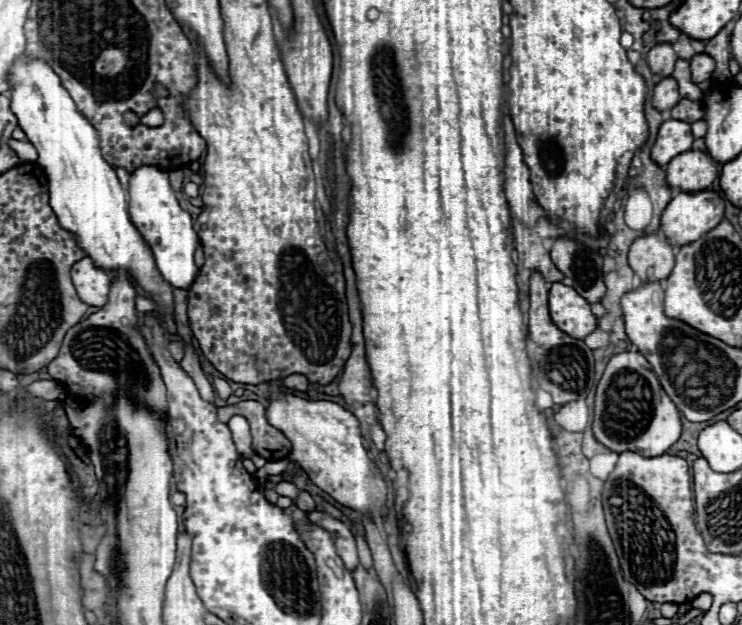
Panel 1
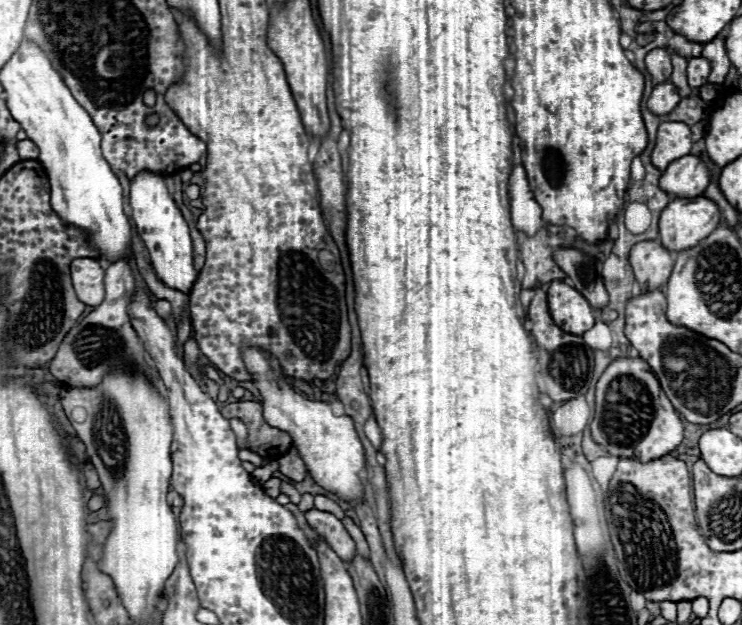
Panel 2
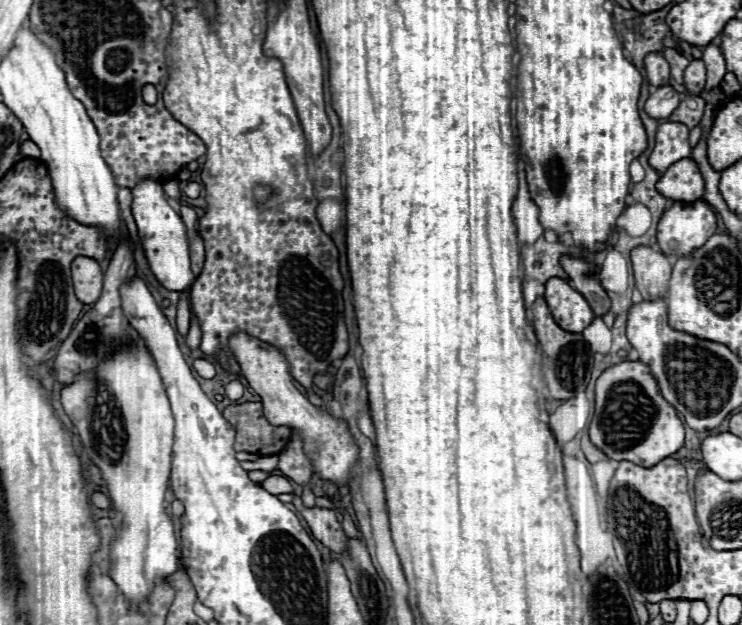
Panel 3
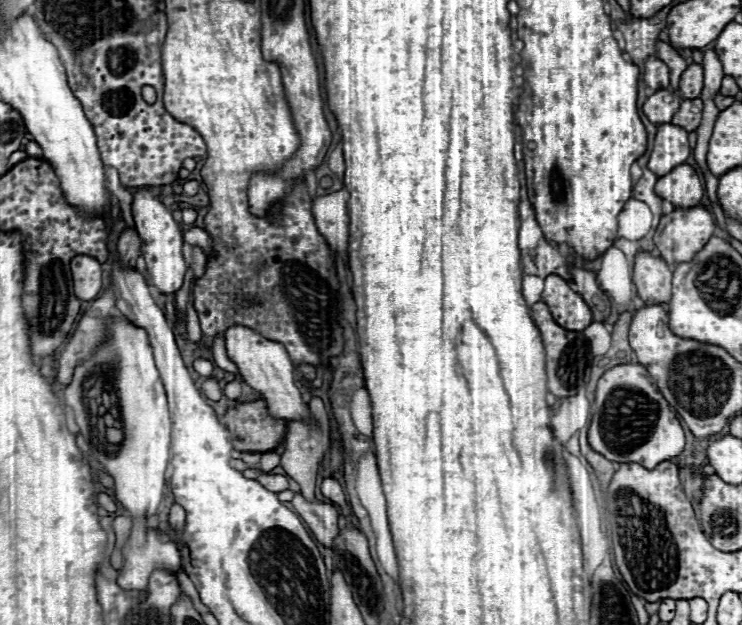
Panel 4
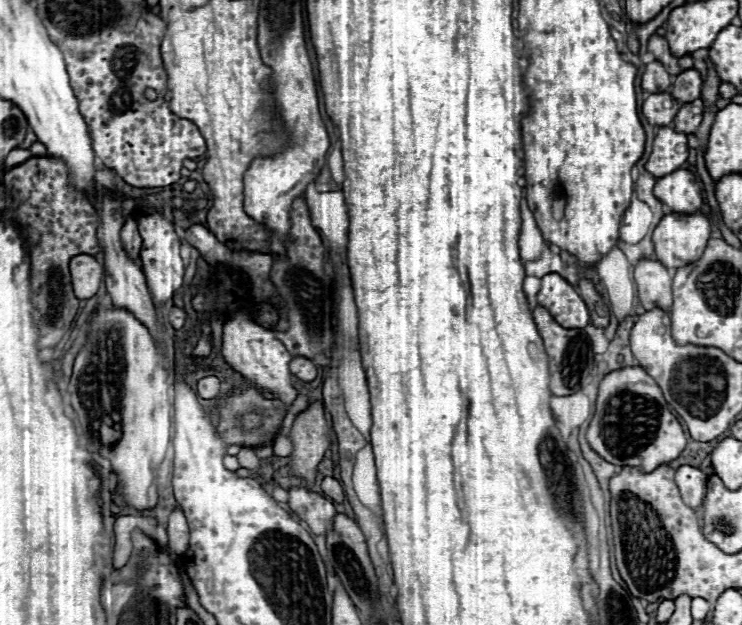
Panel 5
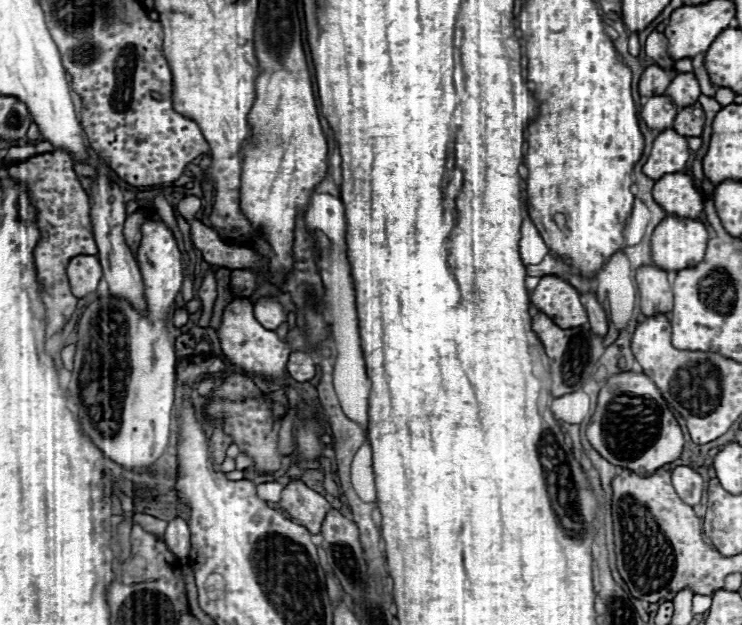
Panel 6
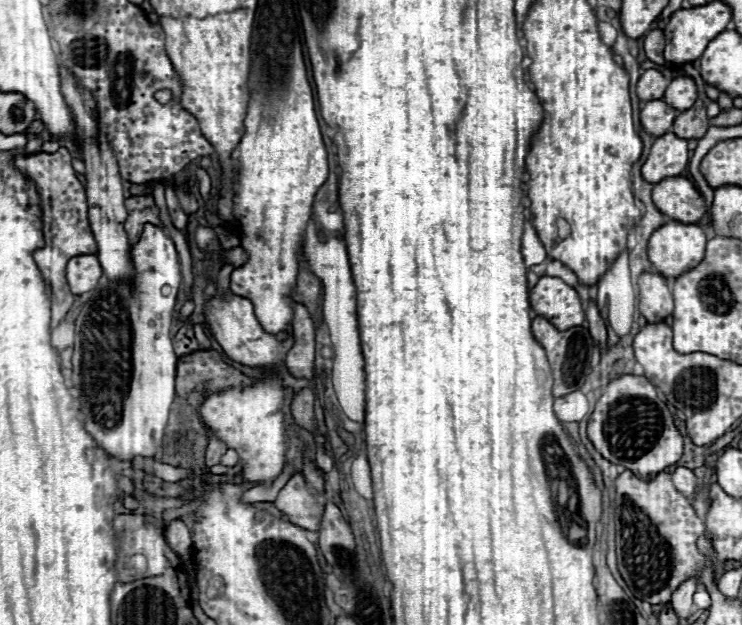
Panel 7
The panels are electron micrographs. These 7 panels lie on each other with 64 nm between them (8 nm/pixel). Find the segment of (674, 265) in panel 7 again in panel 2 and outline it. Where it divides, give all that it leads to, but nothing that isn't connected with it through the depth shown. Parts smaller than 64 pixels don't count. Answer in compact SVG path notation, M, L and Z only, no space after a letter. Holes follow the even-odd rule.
M706 196L674 198L660 216L660 242L668 250L692 248L720 224L720 208Z

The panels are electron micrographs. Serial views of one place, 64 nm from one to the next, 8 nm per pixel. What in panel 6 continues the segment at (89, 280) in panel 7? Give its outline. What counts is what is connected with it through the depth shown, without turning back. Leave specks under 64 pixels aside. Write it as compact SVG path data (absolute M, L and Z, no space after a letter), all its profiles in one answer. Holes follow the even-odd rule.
M74 256L68 264L70 288L76 298L84 298L98 288L102 268L96 256Z

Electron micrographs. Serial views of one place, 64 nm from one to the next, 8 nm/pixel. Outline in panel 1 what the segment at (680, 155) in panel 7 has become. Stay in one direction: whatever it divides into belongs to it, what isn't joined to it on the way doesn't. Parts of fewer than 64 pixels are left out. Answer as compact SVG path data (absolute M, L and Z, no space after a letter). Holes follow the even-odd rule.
M666 120L666 122L662 122L658 138L652 146L652 160L656 160L656 164L664 166L664 164L668 164L668 160L672 160L672 156L678 156L678 154L690 150L692 142L694 142L694 138L692 138L688 122Z

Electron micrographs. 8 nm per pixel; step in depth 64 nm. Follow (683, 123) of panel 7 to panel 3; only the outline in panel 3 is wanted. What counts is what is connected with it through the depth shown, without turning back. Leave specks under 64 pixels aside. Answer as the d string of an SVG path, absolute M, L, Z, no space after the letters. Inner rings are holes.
M684 96L680 106L672 112L670 120L686 124L688 128L694 128L700 124L700 120L704 116L704 106L706 106L706 102L700 96Z

